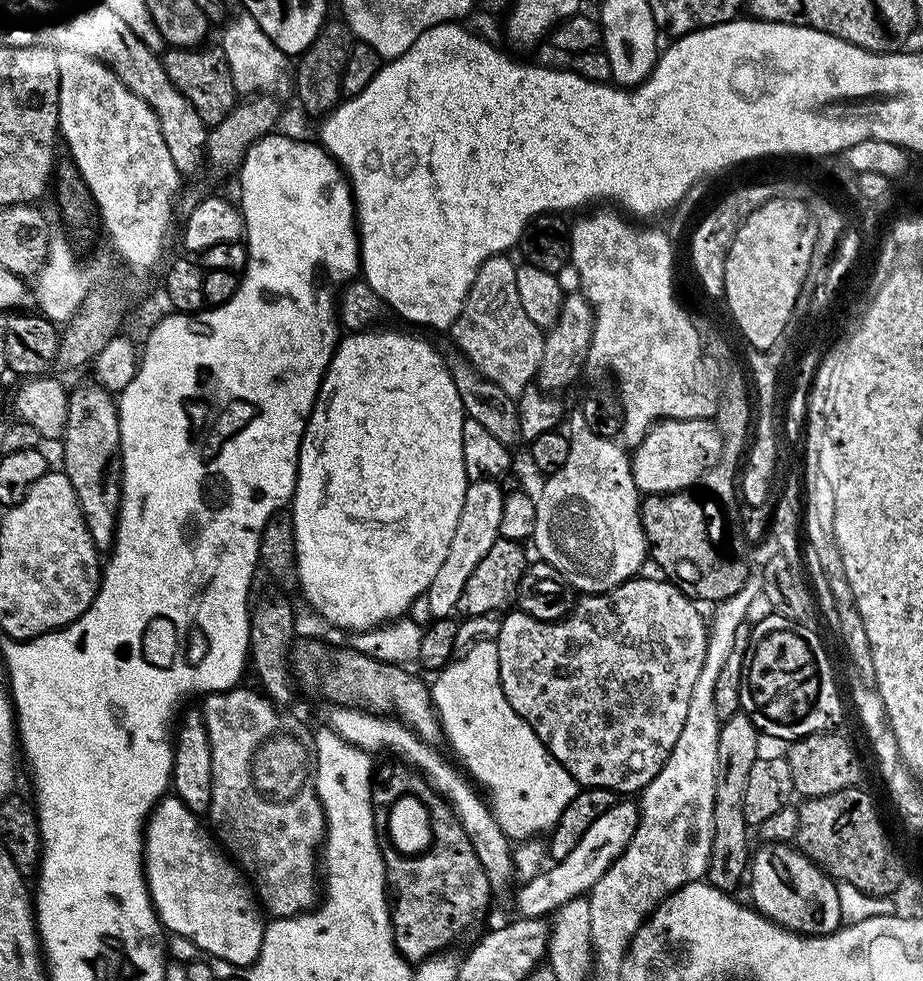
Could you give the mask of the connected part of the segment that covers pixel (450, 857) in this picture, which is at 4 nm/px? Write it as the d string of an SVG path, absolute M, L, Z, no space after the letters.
M400 762L379 769L372 786L372 809L376 819L376 837L388 879L392 910L392 937L400 955L409 962L430 959L436 953L451 949L451 944L479 918L488 904L490 885L448 803L425 782L419 772Z

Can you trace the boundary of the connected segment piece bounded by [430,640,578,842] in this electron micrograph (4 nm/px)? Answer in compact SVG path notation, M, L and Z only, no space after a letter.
M480 640L472 644L467 651L457 655L446 667L435 673L433 680L436 681L431 681L430 684L432 704L440 715L440 726L444 730L447 747L456 751L455 759L462 765L463 771L481 789L488 788L488 807L492 809L492 817L496 819L498 826L502 826L509 841L525 841L539 837L539 832L547 833L551 830L558 818L562 818L564 806L576 797L578 785L576 779L548 755L538 734L534 734L530 726L510 706L510 702L506 702L506 694L502 690L498 674L495 640Z

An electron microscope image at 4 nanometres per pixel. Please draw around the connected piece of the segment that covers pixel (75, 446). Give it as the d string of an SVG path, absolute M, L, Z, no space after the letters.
M89 382L85 388L72 388L68 397L68 425L62 437L62 445L64 444L64 464L62 470L66 474L66 478L70 478L70 486L74 486L74 494L78 498L78 506L84 515L86 526L90 530L90 538L96 543L97 549L111 549L112 540L116 536L116 516L120 513L120 475L122 474L122 462L120 461L120 409L118 400L111 392L107 392L95 382Z

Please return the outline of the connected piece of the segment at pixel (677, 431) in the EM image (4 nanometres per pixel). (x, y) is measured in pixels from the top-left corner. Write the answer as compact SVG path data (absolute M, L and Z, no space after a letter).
M711 419L659 421L631 453L634 482L644 494L683 492L703 481L705 472L720 463L723 451L724 440Z

